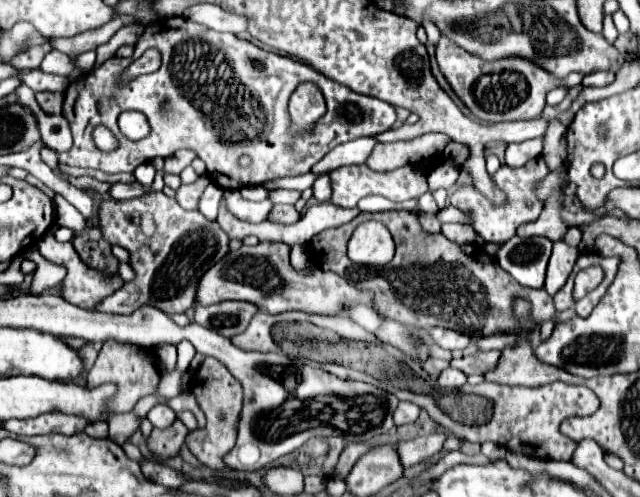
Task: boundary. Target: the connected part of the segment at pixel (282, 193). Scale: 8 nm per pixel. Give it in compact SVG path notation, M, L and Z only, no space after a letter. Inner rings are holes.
M278 189L278 191L270 193L274 203L290 203L290 205L294 205L300 199L300 195L302 193L296 191L296 189Z

